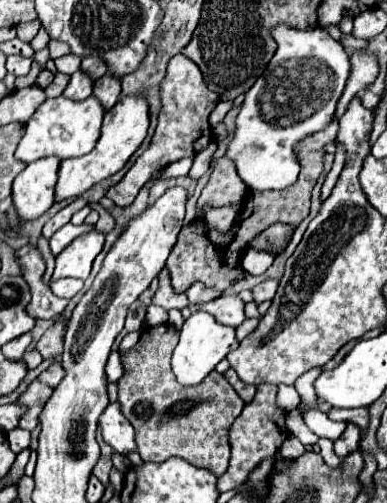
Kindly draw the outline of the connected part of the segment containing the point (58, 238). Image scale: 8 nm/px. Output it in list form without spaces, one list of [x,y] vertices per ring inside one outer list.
[[[65,224],[61,230],[57,230],[53,236],[51,236],[51,240],[49,240],[49,248],[51,248],[51,252],[53,252],[53,256],[59,256],[59,252],[65,248],[65,246],[69,246],[81,232],[89,232],[89,230],[93,230],[91,226],[85,226],[85,224],[81,224],[81,226],[73,226],[73,224]]]

